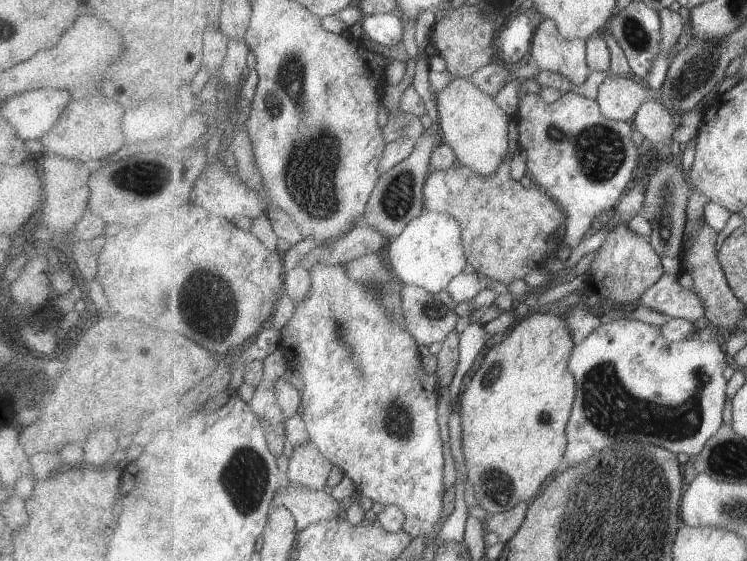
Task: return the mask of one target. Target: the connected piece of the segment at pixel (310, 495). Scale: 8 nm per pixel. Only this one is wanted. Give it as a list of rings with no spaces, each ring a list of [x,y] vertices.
[[[285,486],[280,489],[272,502],[272,509],[285,506],[291,509],[297,518],[297,528],[302,531],[310,524],[333,520],[343,514],[347,501],[333,498],[323,490],[311,490],[307,486]]]

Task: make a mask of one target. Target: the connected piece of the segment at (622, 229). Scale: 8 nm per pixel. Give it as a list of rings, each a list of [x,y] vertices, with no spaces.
[[[622,222],[609,230],[589,268],[591,289],[601,295],[616,296],[617,302],[624,307],[638,305],[643,294],[659,282],[664,273],[662,258],[652,243],[641,234],[633,232],[629,222]]]

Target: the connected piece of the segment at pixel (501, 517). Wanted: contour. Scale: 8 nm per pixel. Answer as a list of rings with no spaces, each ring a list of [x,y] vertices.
[[[520,502],[519,506],[515,506],[515,508],[507,512],[494,515],[488,514],[484,520],[487,533],[495,532],[499,541],[503,543],[509,542],[523,526],[530,503]]]

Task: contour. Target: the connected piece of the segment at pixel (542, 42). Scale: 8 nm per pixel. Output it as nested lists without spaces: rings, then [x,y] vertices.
[[[545,19],[538,26],[532,41],[532,50],[528,60],[541,70],[554,71],[563,74],[569,79],[573,91],[588,82],[592,69],[588,66],[587,42],[585,39],[569,41],[565,39],[559,30],[559,26],[552,19]]]

